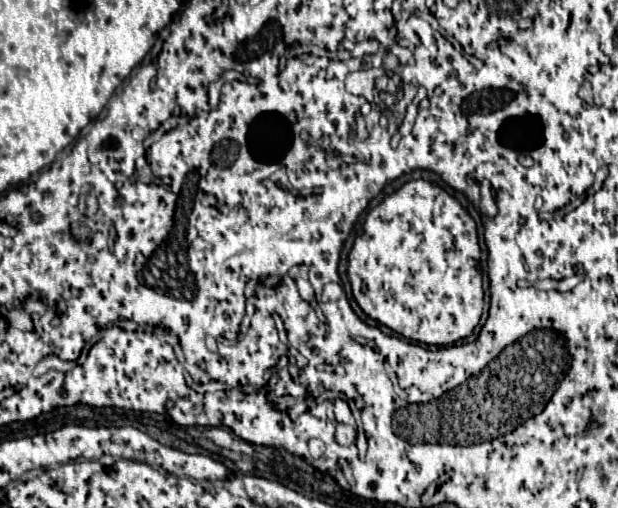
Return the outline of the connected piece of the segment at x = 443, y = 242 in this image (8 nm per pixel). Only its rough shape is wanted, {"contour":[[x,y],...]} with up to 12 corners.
{"contour":[[432,181],[368,213],[360,309],[454,345],[482,317],[476,221]]}

